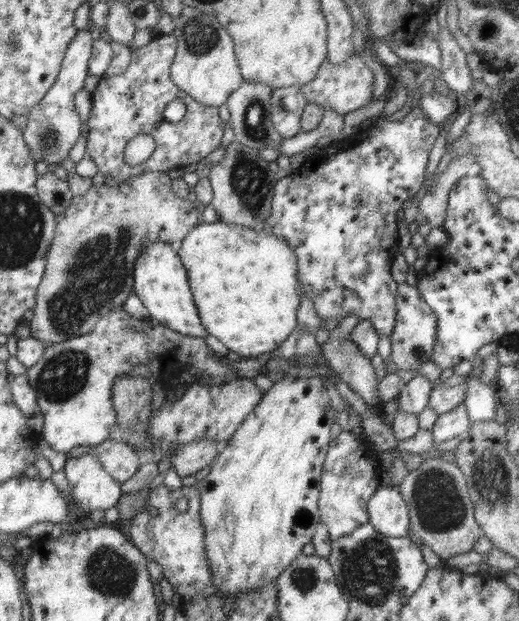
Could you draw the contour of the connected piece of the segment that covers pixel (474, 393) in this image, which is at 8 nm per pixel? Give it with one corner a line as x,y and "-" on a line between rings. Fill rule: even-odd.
476,372
466,376
466,391
463,404
471,423
494,420
501,398
496,395
493,384
485,384
477,378

